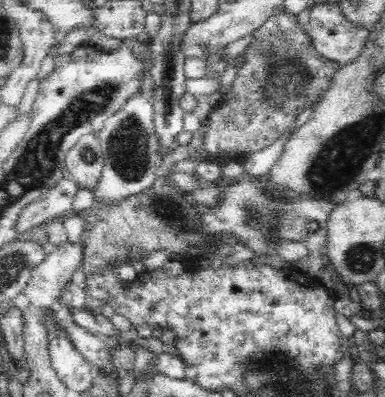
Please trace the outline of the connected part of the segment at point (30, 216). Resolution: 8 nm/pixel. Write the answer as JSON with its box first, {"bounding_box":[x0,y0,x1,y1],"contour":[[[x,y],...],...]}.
{"bounding_box":[17,177,78,233],"contour":[[[61,177],[49,190],[43,190],[41,195],[29,203],[21,211],[17,232],[25,233],[53,217],[63,217],[70,212],[71,202],[78,191],[78,185],[71,178]]]}

